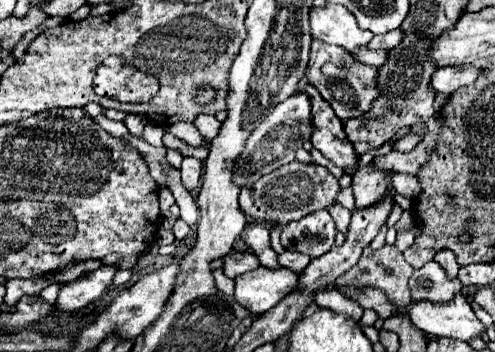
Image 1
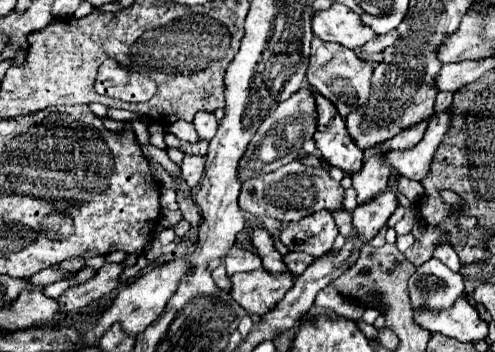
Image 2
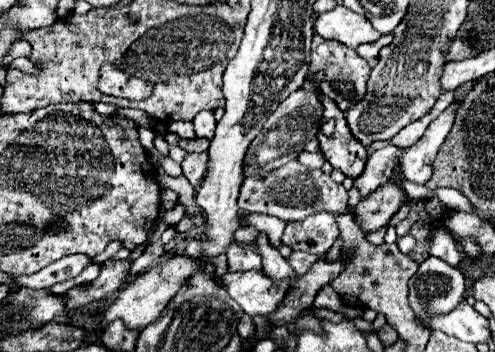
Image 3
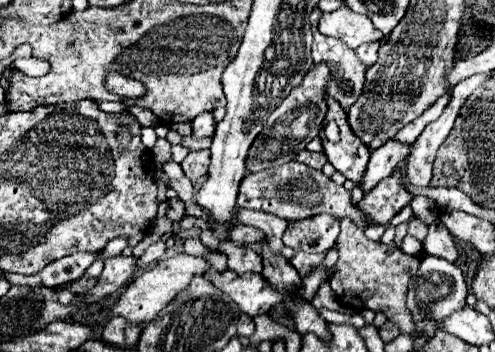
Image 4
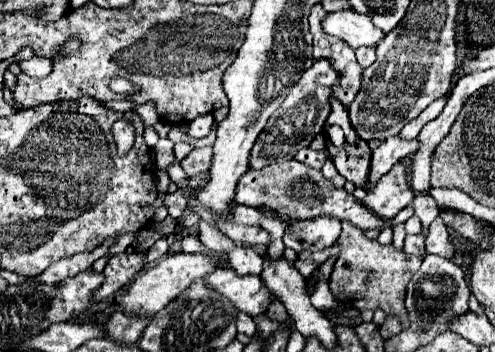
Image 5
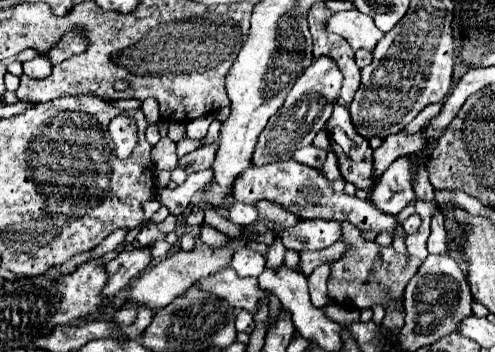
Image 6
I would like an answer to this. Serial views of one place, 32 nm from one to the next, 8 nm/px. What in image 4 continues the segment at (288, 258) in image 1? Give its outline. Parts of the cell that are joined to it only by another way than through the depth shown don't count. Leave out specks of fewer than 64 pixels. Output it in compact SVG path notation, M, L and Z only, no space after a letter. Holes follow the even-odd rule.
M296 252L294 258L290 260L290 264L300 272L300 276L308 276L308 272L312 272L312 268L316 264L322 264L328 252L320 252L320 254L308 254L308 252Z

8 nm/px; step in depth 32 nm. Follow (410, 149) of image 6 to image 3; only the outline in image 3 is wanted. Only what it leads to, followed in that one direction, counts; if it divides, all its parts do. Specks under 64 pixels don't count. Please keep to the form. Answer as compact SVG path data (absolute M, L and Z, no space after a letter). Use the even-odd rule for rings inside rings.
M388 144L388 146L370 154L368 164L366 164L360 180L354 180L354 186L360 190L362 198L368 196L370 192L374 192L380 184L384 184L392 176L392 172L398 166L398 160L404 154L404 150L406 148Z

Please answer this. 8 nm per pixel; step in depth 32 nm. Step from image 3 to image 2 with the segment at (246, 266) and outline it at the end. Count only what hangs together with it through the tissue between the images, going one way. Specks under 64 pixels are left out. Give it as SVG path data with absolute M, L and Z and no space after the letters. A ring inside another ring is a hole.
M232 246L230 252L226 254L226 272L228 274L236 274L236 272L250 272L250 270L258 270L262 268L260 256L256 256L256 252L248 250L248 248L240 248L240 246Z

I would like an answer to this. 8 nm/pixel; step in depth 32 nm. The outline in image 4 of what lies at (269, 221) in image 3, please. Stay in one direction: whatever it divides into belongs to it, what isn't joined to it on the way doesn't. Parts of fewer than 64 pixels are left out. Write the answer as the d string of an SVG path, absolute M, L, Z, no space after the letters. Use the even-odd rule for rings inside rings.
M238 208L236 212L236 222L238 224L250 224L260 228L266 236L268 236L268 246L272 252L280 254L284 244L282 244L282 234L288 226L286 220L276 218L274 214L266 214L266 212L258 212L258 210L248 210L248 208Z

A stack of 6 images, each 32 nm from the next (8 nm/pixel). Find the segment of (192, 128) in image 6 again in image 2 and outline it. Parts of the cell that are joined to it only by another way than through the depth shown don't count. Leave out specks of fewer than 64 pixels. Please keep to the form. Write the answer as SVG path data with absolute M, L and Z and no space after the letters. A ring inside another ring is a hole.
M198 112L196 118L194 118L194 126L196 126L196 132L198 132L200 138L210 140L216 134L218 122L216 122L214 114L210 114L210 112Z

